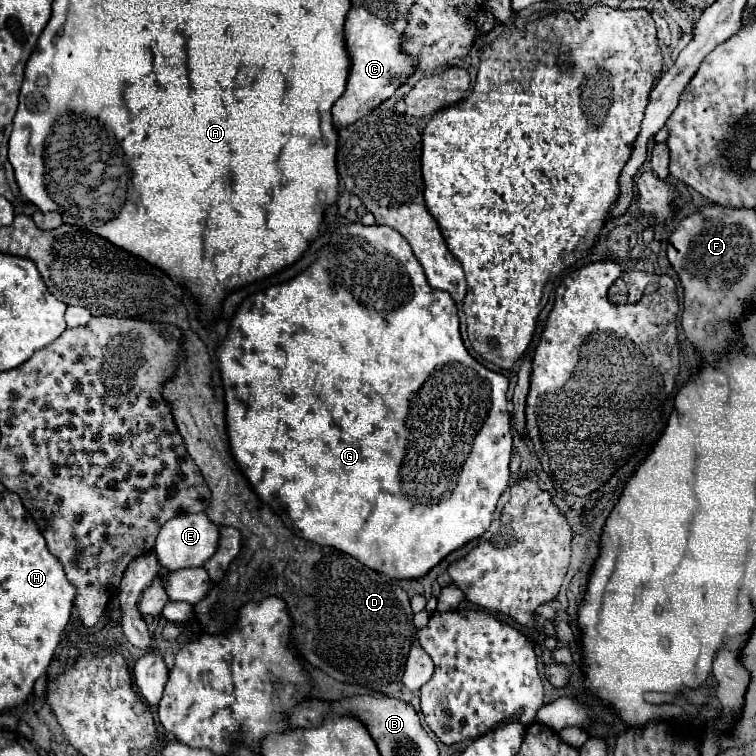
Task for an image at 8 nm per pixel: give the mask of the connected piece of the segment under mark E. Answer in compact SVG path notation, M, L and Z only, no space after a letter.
M194 514L194 516L176 516L174 520L168 520L156 536L154 552L162 568L178 570L202 566L214 554L216 546L218 546L218 526L214 526L206 514Z

